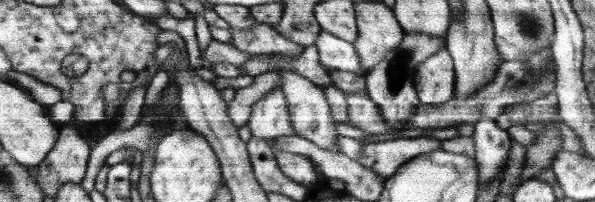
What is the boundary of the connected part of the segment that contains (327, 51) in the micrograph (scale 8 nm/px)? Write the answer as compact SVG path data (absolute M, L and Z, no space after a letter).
M321 29L314 45L319 51L322 66L333 70L352 71L360 76L364 75L355 44L348 43L347 40L332 35L332 32Z

